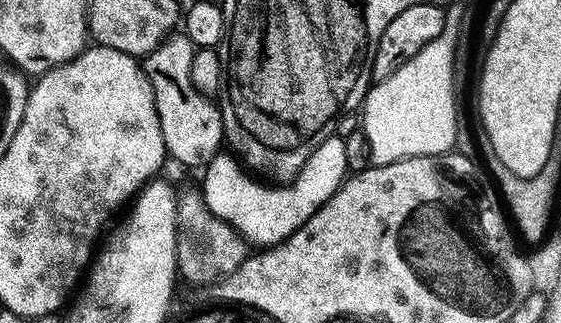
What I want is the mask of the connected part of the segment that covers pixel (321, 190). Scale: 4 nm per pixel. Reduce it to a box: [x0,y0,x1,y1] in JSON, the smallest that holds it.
[202,134,349,246]

